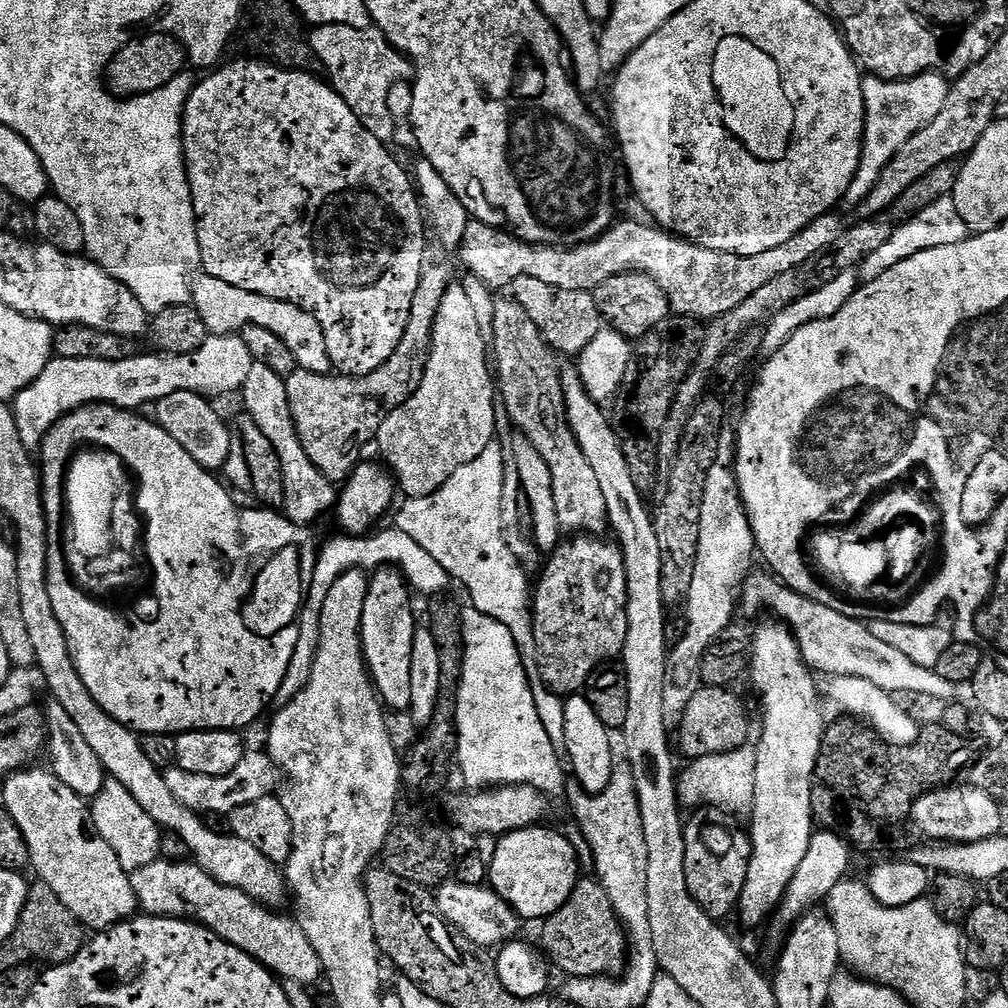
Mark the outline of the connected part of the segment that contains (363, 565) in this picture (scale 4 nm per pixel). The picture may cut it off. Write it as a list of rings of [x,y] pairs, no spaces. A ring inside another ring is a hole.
[[[390,526],[390,529],[375,531],[363,537],[341,536],[334,539],[330,544],[321,547],[317,555],[315,566],[315,577],[312,580],[312,589],[316,591],[317,603],[324,603],[334,582],[351,569],[361,569],[372,572],[381,567],[391,566],[399,568],[404,579],[413,591],[429,596],[440,596],[449,585],[452,579],[444,566],[437,561],[422,546],[415,542],[414,538],[406,534],[400,528]],[[320,590],[320,593],[318,593]]]

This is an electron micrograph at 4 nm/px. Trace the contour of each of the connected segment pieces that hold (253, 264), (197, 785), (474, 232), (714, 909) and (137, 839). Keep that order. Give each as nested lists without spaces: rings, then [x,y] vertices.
[[[247,58],[248,60],[236,60],[233,64],[225,63],[223,66],[217,67],[215,70],[209,71],[204,81],[202,79],[195,85],[192,93],[189,94],[189,100],[185,104],[183,118],[183,138],[184,138],[184,164],[188,168],[188,181],[190,182],[190,190],[192,191],[192,201],[194,202],[194,214],[196,215],[196,233],[198,234],[198,246],[200,247],[199,263],[204,264],[203,271],[207,275],[214,278],[222,278],[222,282],[230,282],[230,286],[238,286],[240,292],[250,292],[253,297],[265,296],[266,298],[274,298],[282,302],[290,302],[294,306],[298,306],[302,310],[306,310],[310,314],[314,314],[314,318],[318,318],[318,322],[322,326],[322,330],[326,334],[326,350],[330,350],[330,362],[333,369],[337,373],[345,376],[365,376],[374,370],[378,370],[378,366],[386,363],[394,354],[394,350],[398,346],[398,342],[402,342],[402,334],[406,330],[406,322],[410,318],[410,306],[414,302],[414,290],[418,290],[418,282],[422,278],[426,267],[424,261],[424,228],[426,232],[426,213],[420,203],[420,197],[416,190],[413,177],[388,153],[389,145],[385,141],[374,138],[374,134],[370,134],[370,130],[366,130],[366,126],[362,126],[362,122],[354,114],[354,110],[350,110],[350,106],[346,106],[343,100],[332,85],[320,80],[308,70],[293,70],[287,66],[277,66],[267,62],[261,62],[256,58]]]
[[[248,750],[245,751],[244,757],[234,770],[228,774],[222,774],[220,777],[188,773],[177,766],[167,769],[164,777],[166,784],[170,786],[170,792],[191,812],[203,814],[205,817],[221,816],[224,818],[234,810],[273,795],[280,780],[282,781],[282,769],[276,765],[267,751],[252,752],[252,750]]]
[[[825,214],[811,220],[798,234],[782,242],[782,246],[761,248],[747,254],[730,254],[719,248],[704,248],[701,244],[648,224],[639,224],[636,220],[624,220],[620,224],[619,221],[596,240],[557,246],[532,244],[511,231],[503,232],[492,224],[483,224],[472,218],[466,226],[462,245],[464,264],[475,279],[489,286],[510,286],[518,278],[529,276],[562,290],[579,292],[592,292],[606,282],[606,278],[614,278],[623,272],[641,272],[662,286],[669,309],[675,315],[694,316],[701,322],[707,322],[742,306],[750,294],[755,294],[773,278],[779,278],[786,270],[794,270],[794,266],[802,266],[802,262],[826,250],[826,246],[838,242],[846,227],[845,221],[840,221],[836,214]]]
[[[688,820],[684,830],[686,842],[686,882],[692,896],[706,910],[706,914],[717,922],[724,922],[728,915],[737,911],[742,894],[742,886],[746,886],[746,874],[752,861],[752,841],[749,833],[744,832],[736,824],[703,824],[700,820]]]
[[[111,778],[105,779],[103,790],[91,801],[90,811],[92,825],[98,830],[98,834],[102,834],[102,838],[106,838],[106,842],[110,842],[110,850],[118,854],[118,862],[130,874],[161,859],[162,829],[154,822],[154,818],[150,818],[150,814],[146,814],[146,810],[142,810],[142,806],[138,806],[138,802],[134,802],[126,786]]]

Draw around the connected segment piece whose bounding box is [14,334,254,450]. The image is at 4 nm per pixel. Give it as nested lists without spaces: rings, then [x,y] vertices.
[[[209,335],[208,341],[198,350],[181,356],[155,354],[156,356],[143,356],[137,354],[129,356],[126,360],[91,360],[90,358],[52,358],[42,374],[22,390],[14,399],[14,411],[18,434],[24,445],[30,450],[36,450],[43,445],[44,437],[64,416],[86,408],[90,404],[112,404],[116,408],[140,410],[143,404],[155,405],[157,400],[166,398],[170,394],[179,392],[196,392],[205,398],[224,396],[227,392],[239,393],[244,387],[253,358],[250,350],[246,350],[243,335],[231,336]]]

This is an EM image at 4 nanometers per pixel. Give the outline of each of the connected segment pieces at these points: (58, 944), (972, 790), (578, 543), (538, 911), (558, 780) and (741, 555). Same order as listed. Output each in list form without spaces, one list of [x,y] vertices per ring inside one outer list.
[[[36,882],[28,889],[28,905],[24,907],[24,913],[20,915],[20,922],[7,944],[3,945],[2,952],[4,952],[4,960],[8,966],[20,966],[25,962],[36,962],[32,960],[45,960],[45,965],[55,966],[74,959],[82,951],[85,943],[86,929],[78,917],[70,914],[70,910],[62,902],[62,898],[58,898],[58,894],[54,894],[54,890],[50,890],[48,884]]]
[[[967,782],[961,783],[961,788],[957,786],[937,788],[935,792],[925,792],[924,795],[916,799],[916,804],[912,808],[911,819],[915,827],[920,828],[925,837],[932,842],[951,842],[953,844],[973,844],[988,840],[992,836],[1001,835],[1004,824],[1002,806],[986,790],[977,788]]]
[[[576,534],[565,539],[549,555],[553,555],[549,560],[547,557],[542,568],[544,577],[541,578],[537,590],[536,587],[534,590],[532,629],[540,659],[540,670],[542,678],[555,693],[579,693],[593,679],[597,669],[604,666],[599,664],[604,664],[615,656],[617,659],[624,650],[628,629],[628,591],[624,555],[620,552],[619,543],[604,539],[608,538],[597,538],[592,534]]]
[[[545,826],[520,828],[495,841],[496,853],[490,856],[490,887],[510,905],[521,921],[543,921],[554,915],[578,883],[576,851],[567,835]]]
[[[469,607],[462,616],[464,622],[464,673],[460,688],[456,691],[456,751],[455,759],[460,760],[460,772],[472,790],[491,790],[497,786],[524,784],[537,788],[545,794],[563,793],[566,788],[566,768],[561,753],[546,734],[546,728],[539,721],[530,682],[520,657],[514,634],[494,618]]]
[[[718,462],[710,470],[710,474],[706,480],[706,490],[704,491],[704,498],[702,500],[702,522],[700,523],[700,533],[698,534],[698,562],[694,566],[694,582],[690,582],[690,590],[688,591],[688,599],[686,601],[686,607],[688,607],[688,629],[684,632],[684,640],[680,640],[671,645],[668,653],[668,669],[666,670],[666,694],[664,695],[664,701],[666,702],[666,714],[670,718],[683,717],[684,711],[690,706],[690,698],[694,698],[694,694],[698,694],[698,690],[702,686],[702,662],[704,656],[710,650],[710,646],[718,639],[721,639],[729,631],[728,623],[732,620],[732,615],[735,614],[736,608],[738,612],[738,601],[742,596],[742,589],[746,577],[753,571],[752,568],[752,555],[757,555],[758,549],[756,546],[756,536],[752,533],[752,527],[748,521],[748,512],[744,508],[744,499],[740,493],[740,484],[736,480],[735,471],[731,467],[728,468],[724,465],[724,462]]]

